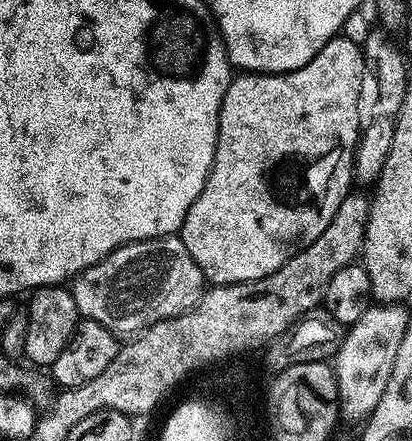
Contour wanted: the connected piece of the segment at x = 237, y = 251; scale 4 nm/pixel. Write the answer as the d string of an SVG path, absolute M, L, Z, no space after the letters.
M342 35L334 37L305 67L294 69L291 73L249 73L240 72L232 76L229 87L225 91L225 99L221 99L221 111L219 112L219 130L217 131L217 147L215 148L215 158L211 164L211 170L207 176L205 187L201 195L189 207L185 215L183 225L179 228L178 236L185 243L185 251L193 255L193 263L203 272L204 278L212 286L216 285L236 285L246 281L256 281L271 277L273 271L277 271L281 266L294 255L300 253L325 227L329 227L329 219L337 215L337 207L349 195L347 189L353 185L353 170L355 167L355 146L359 143L359 92L365 89L365 66L363 63L363 50L357 43L353 43L348 37Z

